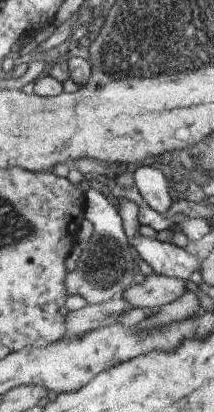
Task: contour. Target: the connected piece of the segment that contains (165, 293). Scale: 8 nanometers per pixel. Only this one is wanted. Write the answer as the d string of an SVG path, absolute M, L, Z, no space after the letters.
M152 273L146 276L143 283L129 286L123 297L133 308L149 308L156 311L178 300L185 292L189 292L185 287L185 280Z

